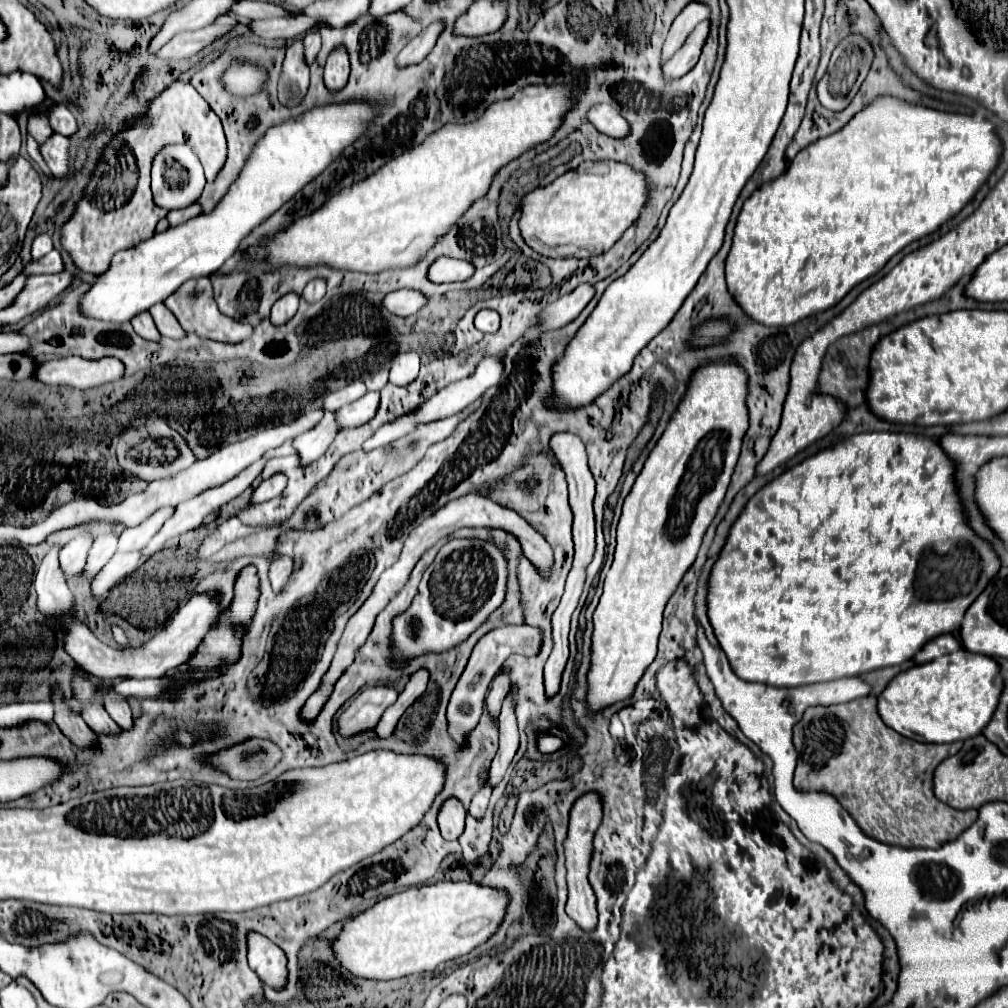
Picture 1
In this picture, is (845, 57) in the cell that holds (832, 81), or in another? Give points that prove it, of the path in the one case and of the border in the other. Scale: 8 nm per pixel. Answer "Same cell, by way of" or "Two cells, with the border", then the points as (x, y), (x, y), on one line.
Same cell, by way of (839, 69)

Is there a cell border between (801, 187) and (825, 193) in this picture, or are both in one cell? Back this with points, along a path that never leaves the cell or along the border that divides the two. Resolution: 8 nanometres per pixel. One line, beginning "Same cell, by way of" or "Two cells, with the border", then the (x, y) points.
Same cell, by way of (811, 200)

